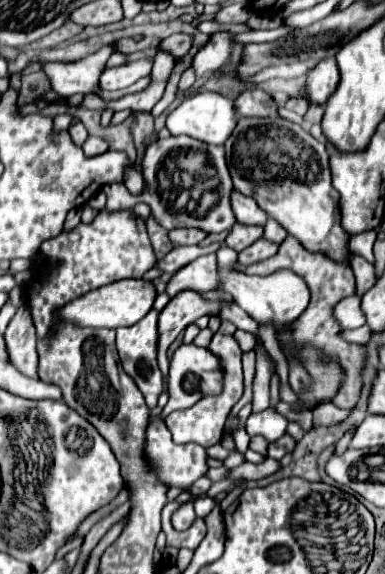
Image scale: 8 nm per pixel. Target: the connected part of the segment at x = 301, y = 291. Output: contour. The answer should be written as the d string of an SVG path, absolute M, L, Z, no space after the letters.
M222 245L222 249L218 251L218 277L220 277L218 289L224 293L230 293L232 299L250 317L254 317L258 323L270 323L272 321L276 325L276 329L280 329L282 325L292 323L294 319L298 319L304 313L304 309L308 307L308 301L310 301L310 291L308 291L304 279L300 279L296 273L290 273L286 269L276 271L268 277L246 275L234 267L236 261L238 261L238 253L234 249Z

